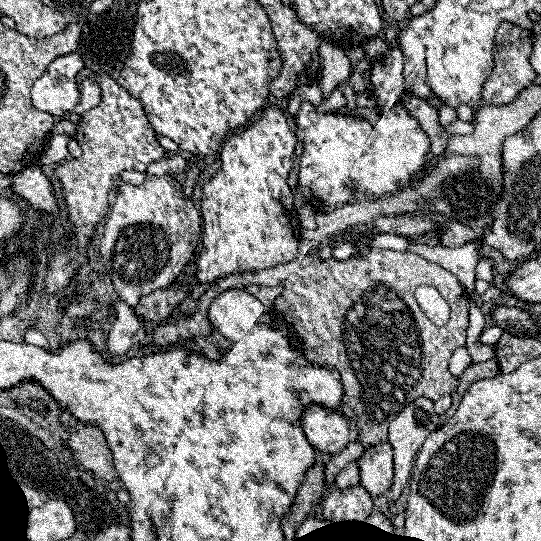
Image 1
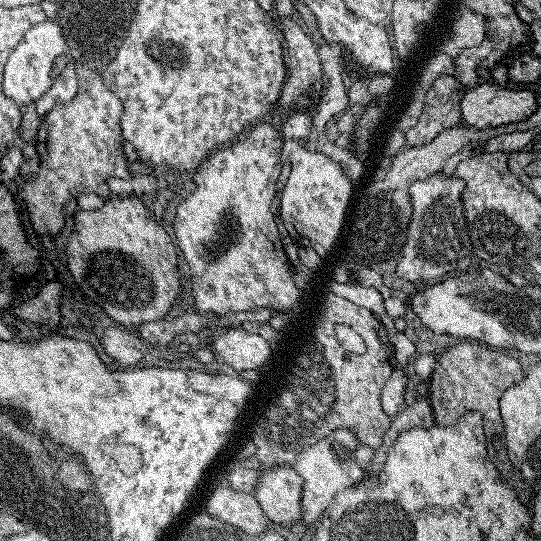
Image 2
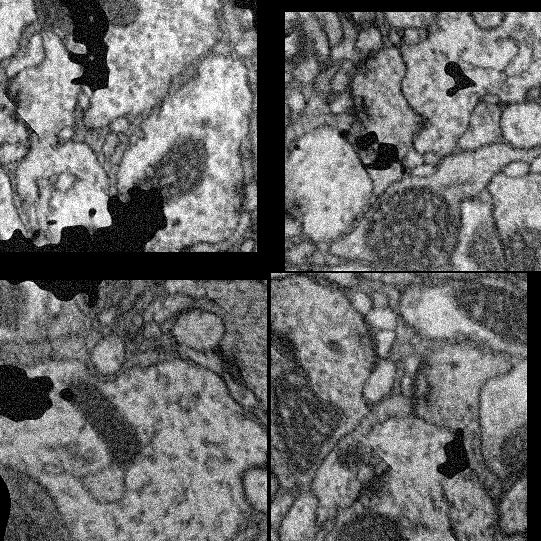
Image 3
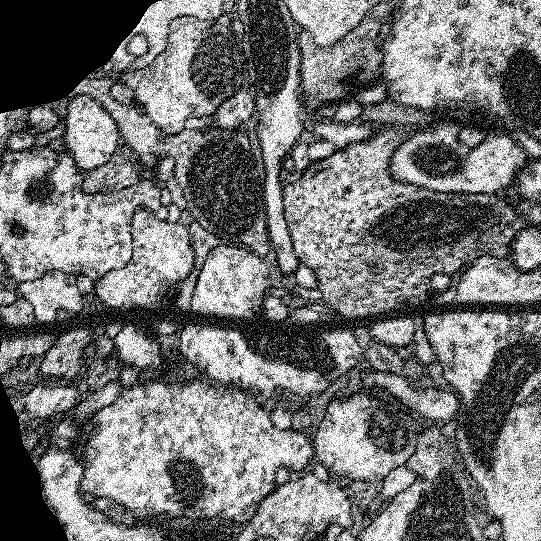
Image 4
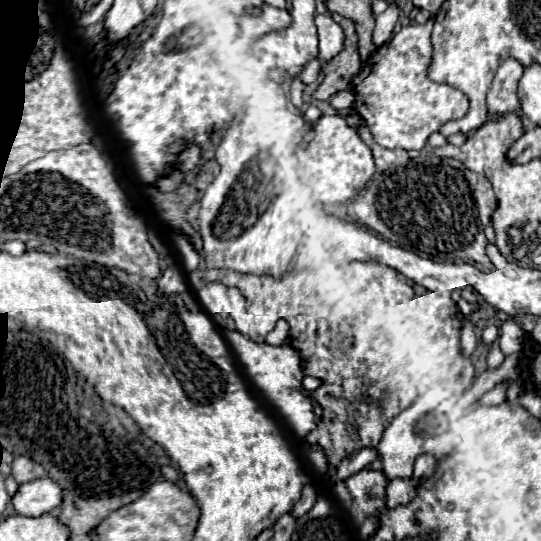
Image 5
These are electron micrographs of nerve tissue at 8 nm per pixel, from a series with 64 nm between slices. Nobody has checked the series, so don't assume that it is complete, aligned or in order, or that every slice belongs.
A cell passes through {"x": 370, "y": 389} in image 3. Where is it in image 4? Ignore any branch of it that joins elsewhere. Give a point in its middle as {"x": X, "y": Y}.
{"x": 341, "y": 135}

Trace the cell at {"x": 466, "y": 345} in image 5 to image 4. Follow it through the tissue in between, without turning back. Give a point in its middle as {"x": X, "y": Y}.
{"x": 317, "y": 151}

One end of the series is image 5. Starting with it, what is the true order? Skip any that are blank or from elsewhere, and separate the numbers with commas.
5, 4, 3, 2, 1

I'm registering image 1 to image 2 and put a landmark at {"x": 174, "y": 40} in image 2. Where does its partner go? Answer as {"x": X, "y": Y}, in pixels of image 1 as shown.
{"x": 171, "y": 45}

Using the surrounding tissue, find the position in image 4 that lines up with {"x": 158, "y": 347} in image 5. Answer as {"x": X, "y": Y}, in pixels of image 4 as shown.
{"x": 510, "y": 406}

